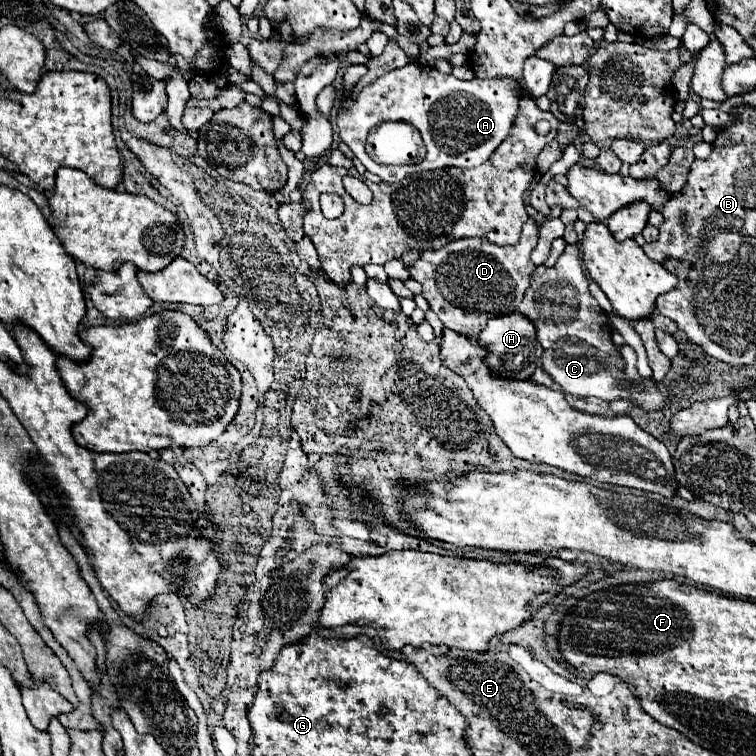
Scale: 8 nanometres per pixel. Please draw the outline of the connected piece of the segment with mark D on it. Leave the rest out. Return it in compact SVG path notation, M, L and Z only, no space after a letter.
M530 218L522 228L520 242L514 246L496 246L484 238L462 238L442 250L422 252L420 260L408 270L422 284L422 296L428 300L432 312L438 314L444 328L474 340L484 330L488 318L512 314L522 302L530 286L530 274L536 268L530 260L536 242L538 226Z

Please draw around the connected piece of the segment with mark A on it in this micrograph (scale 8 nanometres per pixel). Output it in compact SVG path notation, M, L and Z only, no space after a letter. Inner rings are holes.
M530 56L524 62L524 78L522 80L514 80L514 78L458 80L452 74L442 74L436 68L430 68L426 64L412 62L412 64L406 64L406 66L398 68L398 70L392 70L392 72L380 76L376 82L366 86L356 96L354 104L350 106L350 110L338 112L336 126L338 126L338 132L340 132L340 140L344 144L348 144L348 148L366 166L366 170L372 172L372 174L378 174L386 182L398 182L398 180L402 180L408 174L424 172L424 170L436 170L436 168L450 168L450 166L474 168L474 166L486 162L490 158L490 154L510 134L510 128L512 128L512 124L514 124L514 120L516 120L518 112L520 112L520 100L522 100L524 92L528 92L530 98L534 98L534 100L548 92L550 80L552 80L552 72L554 72L552 62L546 62L546 60L536 58L536 56ZM384 120L402 120L402 122L408 122L414 128L418 128L418 132L422 134L422 140L426 144L426 158L418 166L380 166L376 162L368 162L368 154L364 150L366 134L368 134L370 128L378 126Z

